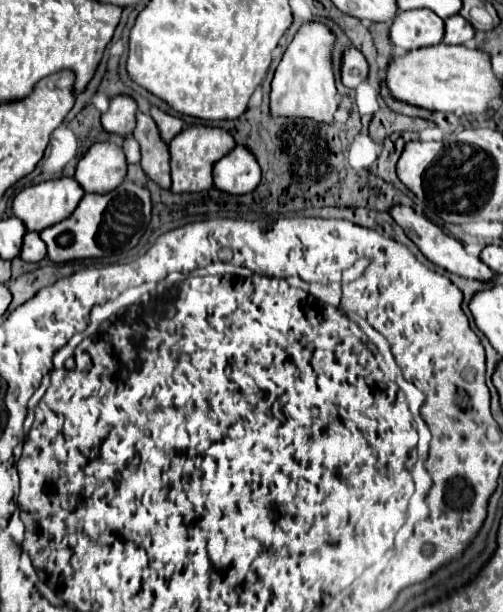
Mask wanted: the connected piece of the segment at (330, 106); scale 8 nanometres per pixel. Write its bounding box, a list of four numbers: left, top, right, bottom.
[270,22,338,124]

